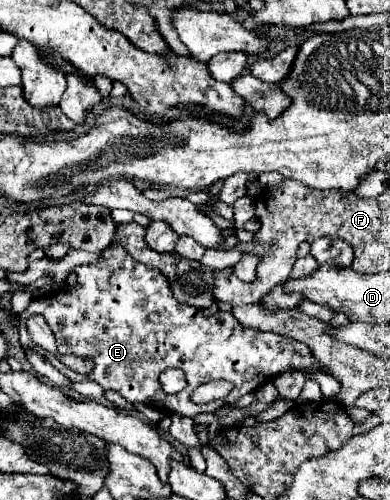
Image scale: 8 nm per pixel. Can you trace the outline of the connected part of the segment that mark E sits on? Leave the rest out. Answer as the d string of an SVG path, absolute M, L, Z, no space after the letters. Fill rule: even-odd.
M110 244L98 262L75 267L71 272L78 276L80 288L76 292L56 292L34 298L28 310L18 316L18 330L22 348L32 348L48 358L48 362L72 382L96 380L102 388L120 392L128 402L146 402L166 410L164 414L192 418L200 412L216 412L226 404L234 404L240 396L254 392L280 372L328 372L312 356L312 350L298 340L242 326L232 312L218 310L216 314L206 316L200 310L194 310L194 306L182 306L170 294L170 284L160 270L134 262L118 244ZM36 314L44 316L48 324L56 320L52 328L56 330L56 346L60 354L72 352L94 360L94 370L90 374L68 370L56 356L30 340L26 322ZM58 324L64 324L64 328L58 330ZM166 368L180 368L186 376L188 386L178 394L164 394L160 386L158 376ZM210 380L230 382L230 394L208 404L190 402L190 392Z

